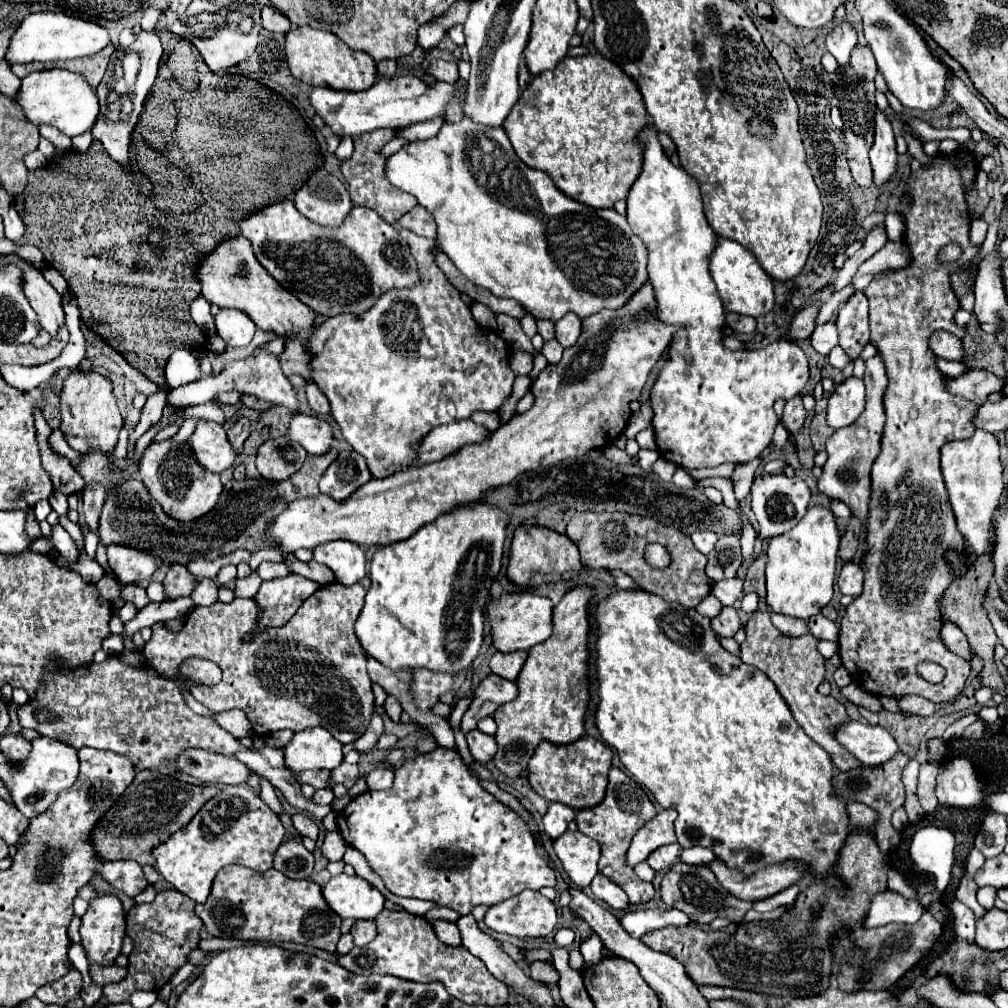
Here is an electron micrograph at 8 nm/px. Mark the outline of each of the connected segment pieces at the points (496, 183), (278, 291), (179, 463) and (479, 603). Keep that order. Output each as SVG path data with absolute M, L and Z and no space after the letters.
M464 117L460 123L444 123L442 129L438 131L438 135L434 135L430 139L424 139L424 141L408 143L408 145L402 147L402 151L390 155L386 159L386 169L384 171L386 171L386 179L394 187L398 187L400 191L406 191L406 193L414 195L416 201L418 201L418 205L422 205L428 213L432 213L432 217L434 217L434 221L438 225L436 241L438 241L440 249L454 261L454 265L460 269L460 273L464 273L478 287L484 287L484 289L492 291L496 297L516 299L536 319L558 321L568 311L574 311L580 319L584 319L584 317L590 317L590 315L602 311L604 307L606 309L622 307L634 295L634 291L638 291L644 285L644 281L648 279L648 271L646 271L646 247L632 233L626 217L620 215L620 213L616 213L614 209L592 209L592 207L586 207L586 205L576 203L572 199L566 199L566 195L562 195L556 189L556 185L550 181L550 177L544 171L530 169L520 159L518 159L518 167L516 167L516 153L512 151L512 143L510 143L510 139L508 139L508 135L504 133L502 127L486 127L482 123L472 121L470 117Z
M242 235L224 241L220 247L216 247L198 267L200 281L202 281L202 297L206 297L208 303L218 305L220 309L240 309L244 311L258 329L272 331L276 337L286 337L284 351L278 355L278 361L282 365L284 375L302 375L306 383L314 383L312 375L312 353L308 349L308 343L312 339L314 331L314 319L316 313L304 305L300 299L296 299L290 291L286 291L254 257L252 243L244 239Z
M166 439L150 443L140 459L140 479L148 487L150 495L158 501L158 505L178 521L192 521L200 515L206 515L224 491L220 475L204 469L196 461L188 441L176 443L174 439Z
M484 501L456 505L438 521L420 527L412 537L380 547L370 561L372 587L356 621L356 635L364 651L390 669L428 667L432 671L466 669L480 651L484 637L484 611L492 583L502 567L508 513Z

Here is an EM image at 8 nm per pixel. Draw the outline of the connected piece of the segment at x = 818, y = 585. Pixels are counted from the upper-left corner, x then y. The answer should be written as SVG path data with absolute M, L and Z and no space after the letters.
M814 505L804 515L802 523L792 531L772 537L768 543L766 565L766 603L772 611L796 619L808 619L820 613L832 599L832 585L836 577L836 559L840 547L840 533L836 517L828 507Z

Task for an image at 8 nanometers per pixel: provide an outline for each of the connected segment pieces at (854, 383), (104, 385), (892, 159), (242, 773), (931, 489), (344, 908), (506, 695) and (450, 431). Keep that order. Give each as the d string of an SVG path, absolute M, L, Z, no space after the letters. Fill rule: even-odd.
M848 377L830 395L828 425L832 429L852 425L862 411L864 411L864 381Z
M72 373L62 389L62 423L60 429L68 445L76 451L104 451L110 455L118 443L122 415L112 395L112 383L100 373Z
M876 109L874 123L876 123L876 137L870 149L870 161L874 169L874 185L882 185L896 173L898 153L892 125L882 109Z
M196 747L184 749L176 759L176 767L178 771L192 775L206 785L212 785L212 783L240 785L250 775L250 769L238 759L212 753L206 749L196 749Z
M960 151L952 157L938 155L936 161L928 167L920 167L906 181L906 191L898 203L898 215L904 219L904 243L910 249L910 263L902 269L888 269L876 275L872 283L864 289L864 295L870 301L870 343L878 349L888 373L888 389L884 393L884 409L886 409L886 427L882 435L882 449L872 467L872 503L870 503L870 521L868 521L868 549L864 555L864 593L854 599L846 607L840 625L838 653L842 657L842 665L850 671L852 679L876 697L904 697L904 695L920 695L936 705L950 703L956 699L970 675L970 663L952 651L940 639L942 617L938 609L938 599L952 583L952 575L948 575L948 567L944 567L944 551L948 547L964 547L964 539L956 529L956 521L952 515L952 507L948 503L948 493L942 479L940 469L940 449L958 439L970 439L974 435L974 419L978 413L978 405L960 395L952 395L946 387L948 375L944 375L936 367L936 355L928 347L928 337L934 331L946 331L958 339L964 339L966 325L954 321L954 313L960 307L960 299L952 287L950 275L964 269L974 277L972 261L978 257L982 245L972 245L970 241L970 211L964 199L964 187L972 187L978 173L978 161L972 151ZM948 243L960 243L964 249L962 259L956 265L940 265L936 263L938 251ZM910 471L910 483L902 483L904 473ZM882 491L888 493L888 513L880 507L878 499ZM924 661L938 663L946 669L946 675L940 683L928 683L920 675L916 675L916 667ZM898 669L906 671L906 677L900 679Z
M340 873L322 889L326 903L342 919L376 919L384 911L386 897L366 879Z
M490 673L480 685L478 689L474 691L474 701L470 705L470 709L464 713L462 717L462 723L460 723L460 733L462 735L468 735L468 731L476 729L476 723L484 717L490 717L494 715L494 711L516 699L516 693L518 693L518 685L514 681L508 681L500 675L494 675Z
M470 419L450 425L434 427L418 447L416 465L426 465L444 459L444 455L450 455L458 451L464 445L480 443L484 439L484 427L476 427Z

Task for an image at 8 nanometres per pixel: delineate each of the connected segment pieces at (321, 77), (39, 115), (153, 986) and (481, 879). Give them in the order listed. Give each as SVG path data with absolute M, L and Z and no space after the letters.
M296 27L286 33L286 61L292 75L312 87L364 91L366 87L372 87L378 77L376 61L368 53L350 49L334 33L310 27Z
M52 69L52 71L40 71L40 73L30 73L28 77L22 79L22 87L14 101L22 107L26 119L40 127L40 125L50 125L62 131L68 137L76 137L96 123L98 117L98 97L94 89L82 79L82 75L64 71L64 69Z
M164 889L156 895L152 903L134 905L128 915L128 937L134 941L134 949L128 955L128 975L122 981L110 983L104 987L98 1007L114 1005L114 1003L128 1003L130 995L136 991L160 991L174 973L188 963L188 955L198 949L200 943L200 929L202 921L194 913L196 901L186 897L176 889Z
M438 747L428 755L408 759L396 769L394 785L388 791L366 791L354 797L338 813L336 823L344 841L366 857L370 869L384 881L390 893L436 901L460 915L468 915L476 905L502 903L524 889L556 885L556 875L538 855L522 817L490 795L464 765L458 751L450 747Z

